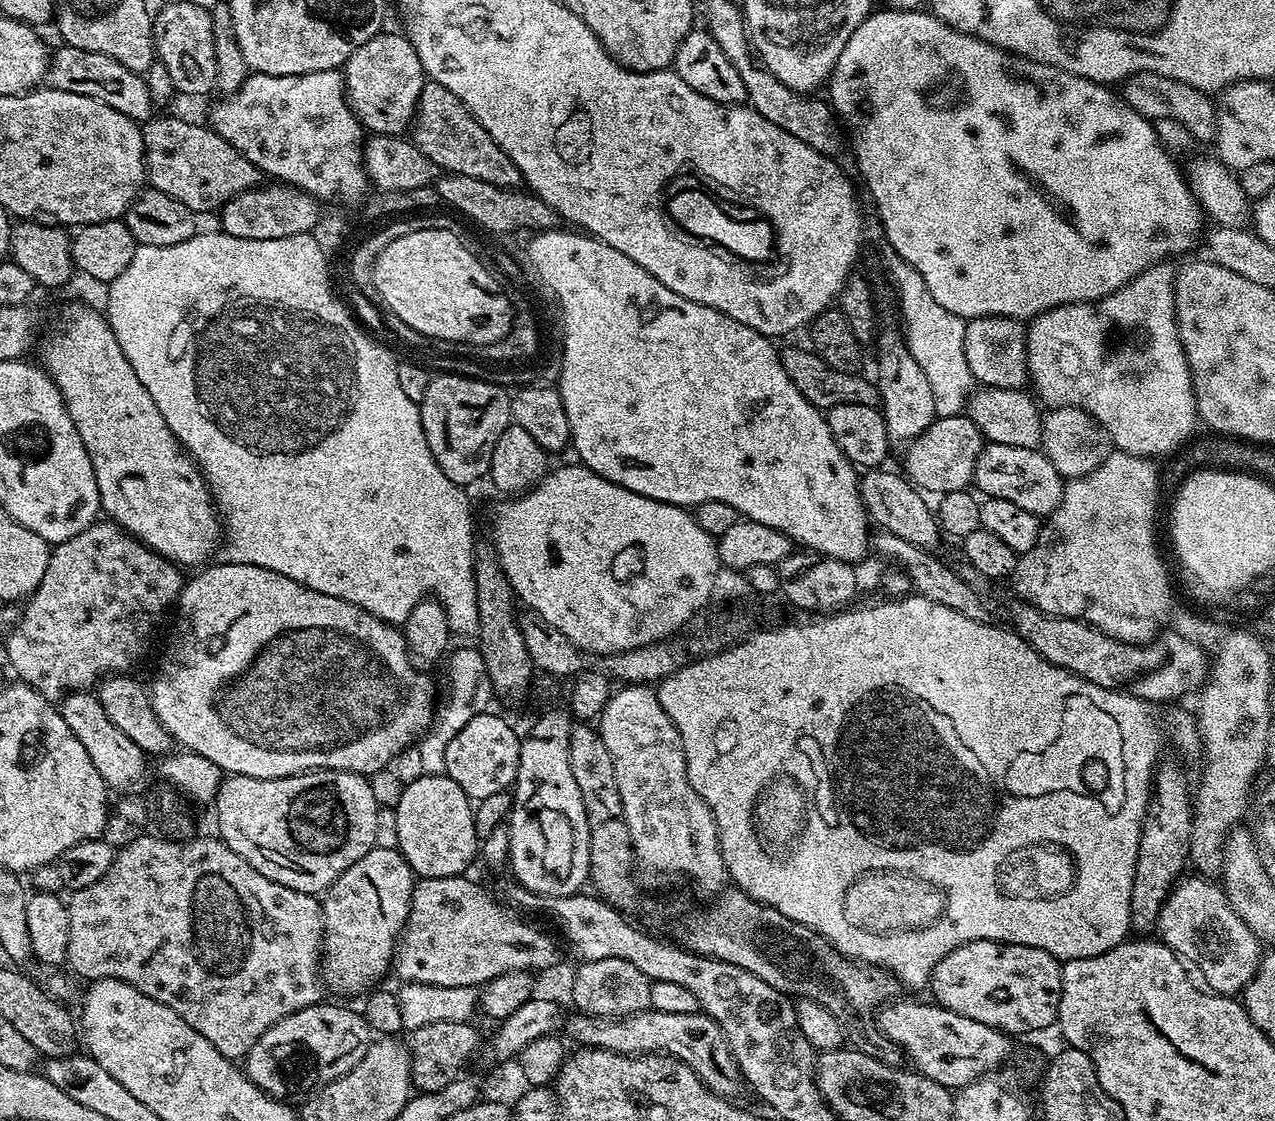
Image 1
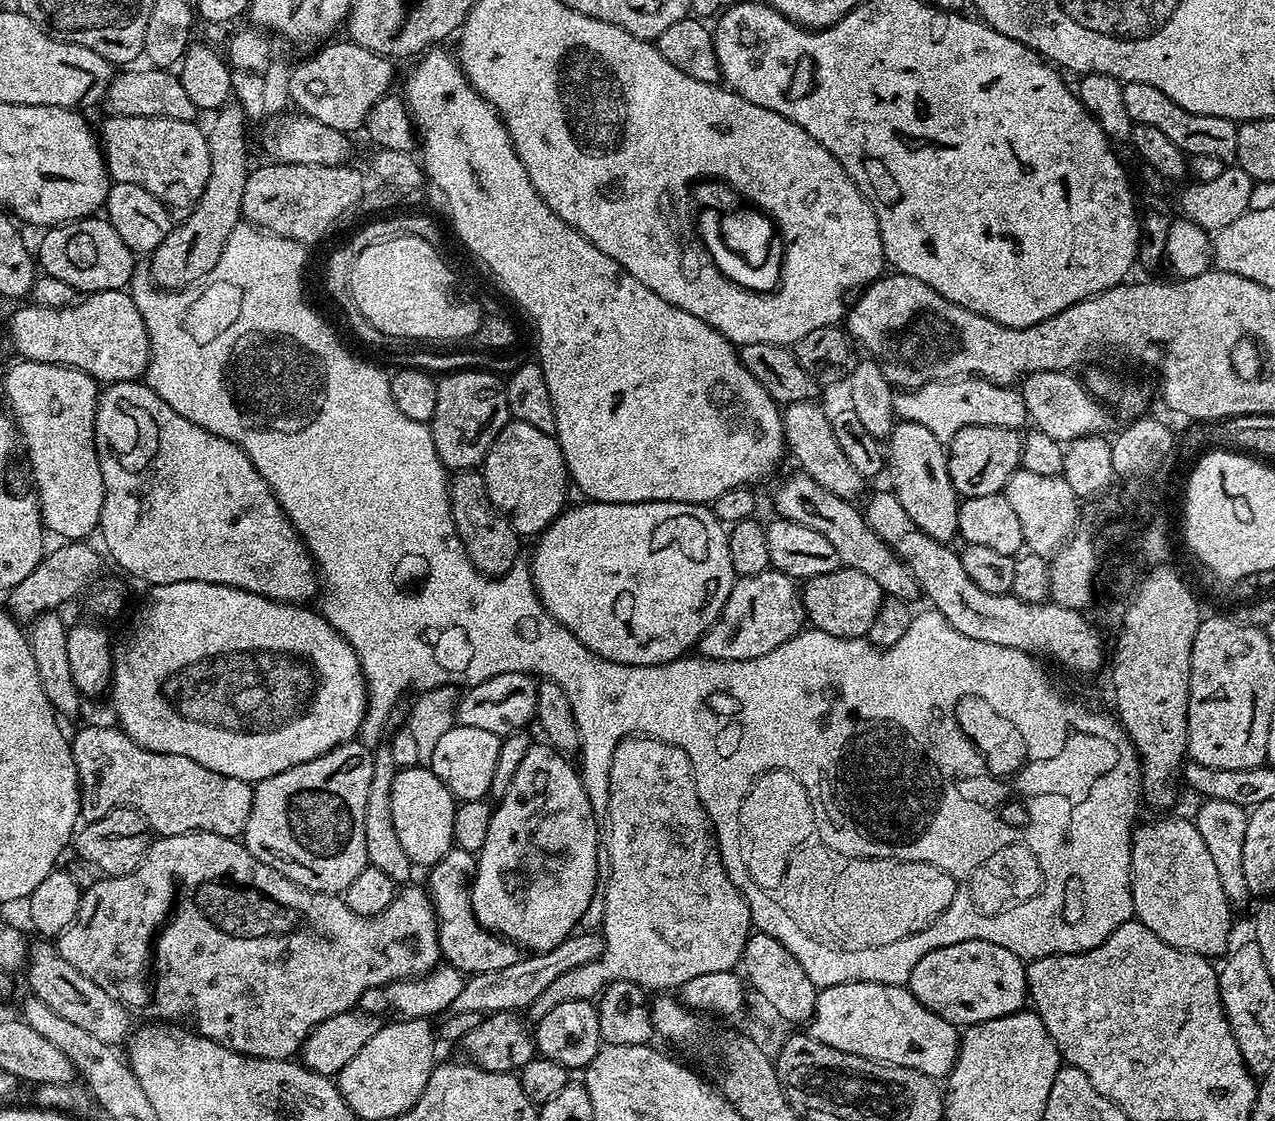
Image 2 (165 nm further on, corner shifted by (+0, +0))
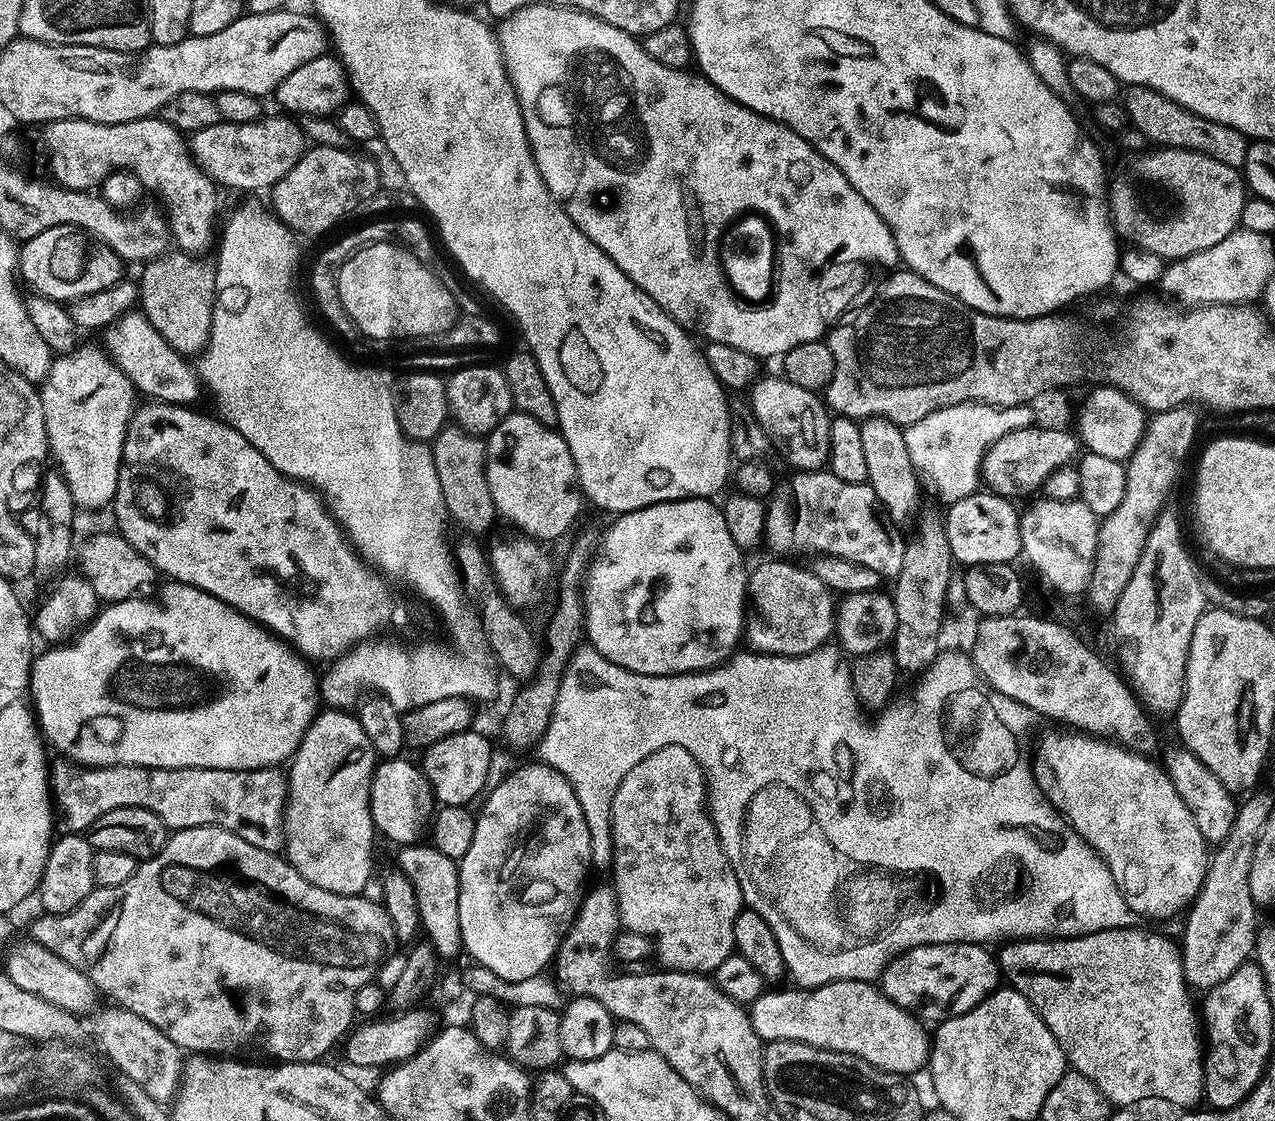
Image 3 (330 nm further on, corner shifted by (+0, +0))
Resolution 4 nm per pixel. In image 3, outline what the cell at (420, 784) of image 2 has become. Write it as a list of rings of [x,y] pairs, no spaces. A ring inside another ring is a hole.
[[[384,758],[372,773],[370,786],[370,810],[372,826],[381,837],[393,840],[396,846],[415,844],[425,835],[434,815],[434,797],[428,777],[405,758]]]

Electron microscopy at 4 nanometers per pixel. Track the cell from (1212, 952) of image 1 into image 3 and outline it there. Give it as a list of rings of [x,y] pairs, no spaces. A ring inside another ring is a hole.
[[[1079,730],[1044,732],[1036,744],[1036,757],[1031,757],[1032,777],[1040,793],[1049,804],[1071,824],[1089,846],[1106,862],[1114,874],[1114,882],[1124,895],[1129,910],[1137,917],[1149,916],[1164,920],[1176,916],[1193,903],[1207,876],[1210,859],[1209,845],[1202,838],[1202,830],[1194,823],[1186,802],[1178,798],[1174,782],[1159,763],[1141,755],[1112,738],[1085,734]]]

